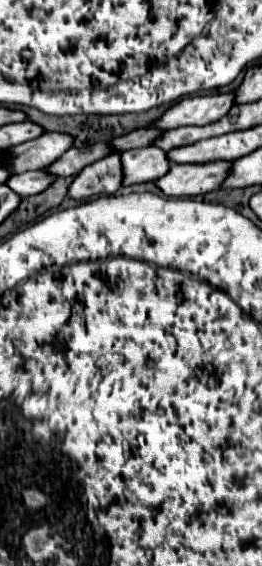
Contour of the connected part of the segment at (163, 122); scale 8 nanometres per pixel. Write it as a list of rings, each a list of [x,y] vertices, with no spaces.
[[[235,93],[185,97],[171,109],[167,109],[163,117],[153,123],[153,127],[167,131],[181,125],[209,125],[225,117],[233,105],[235,105]]]

